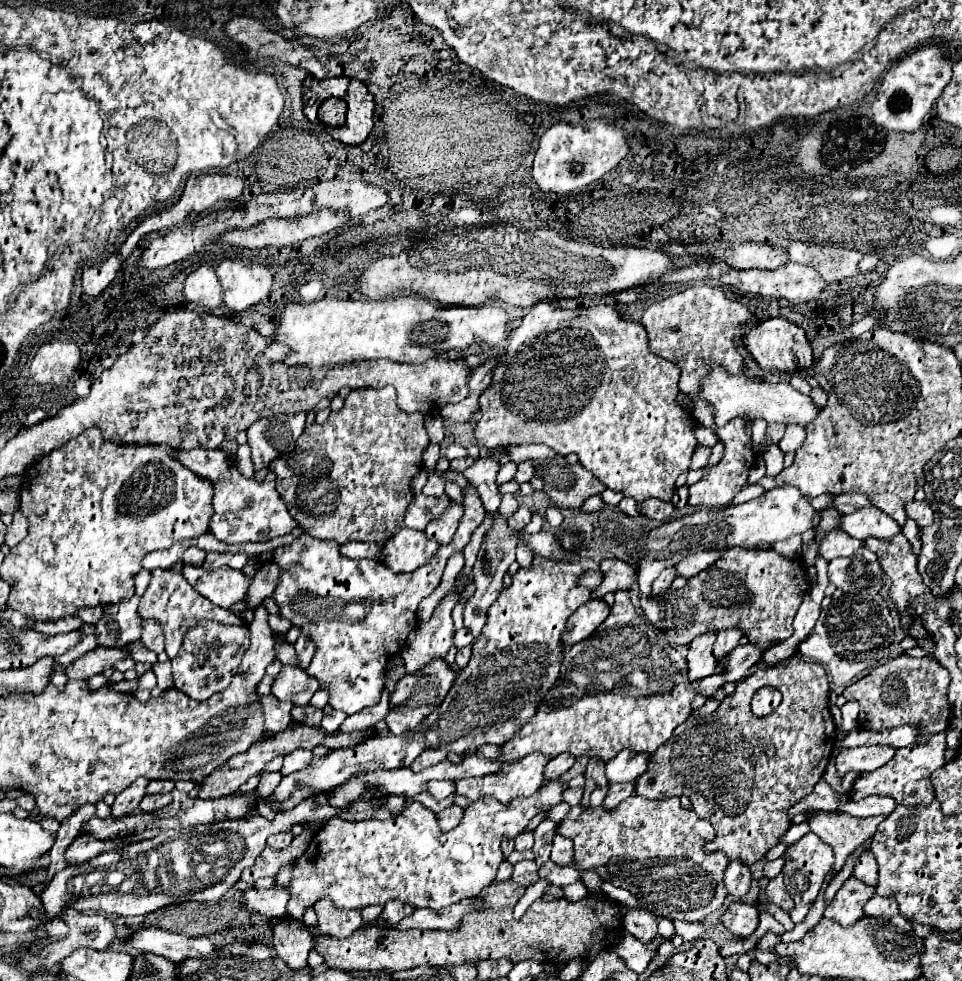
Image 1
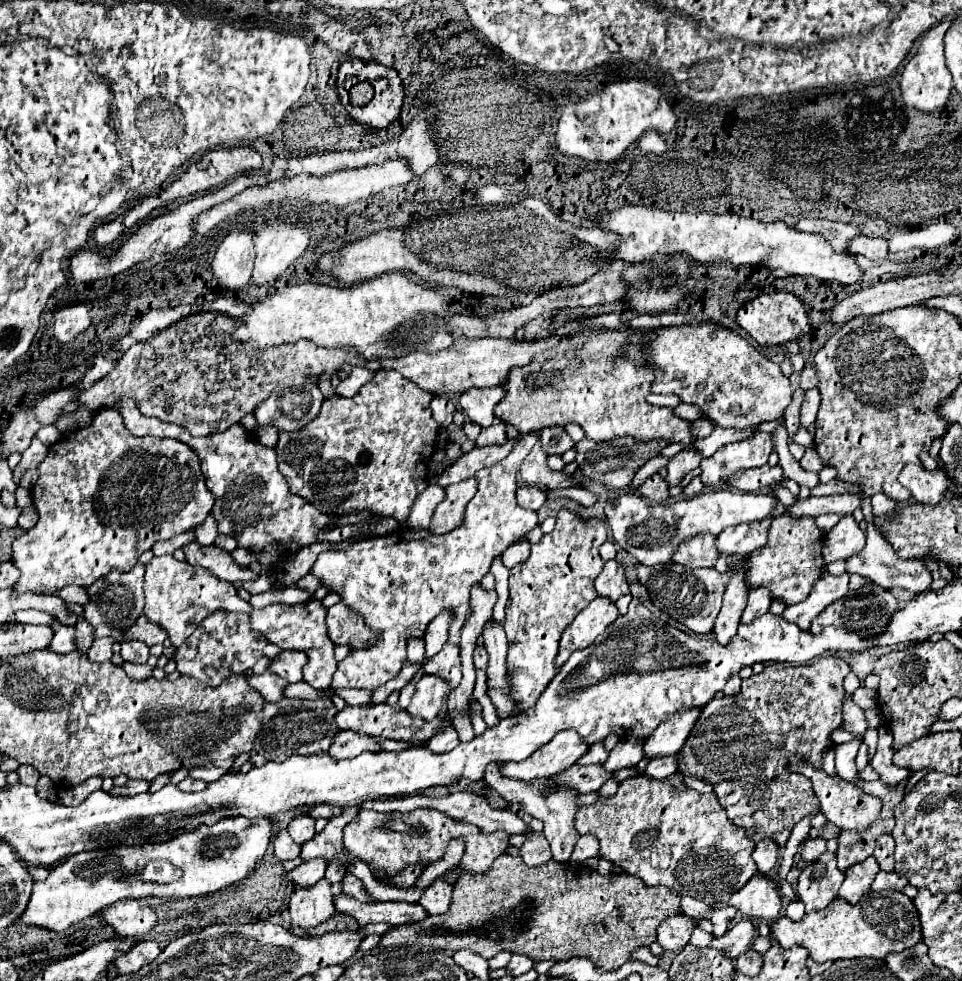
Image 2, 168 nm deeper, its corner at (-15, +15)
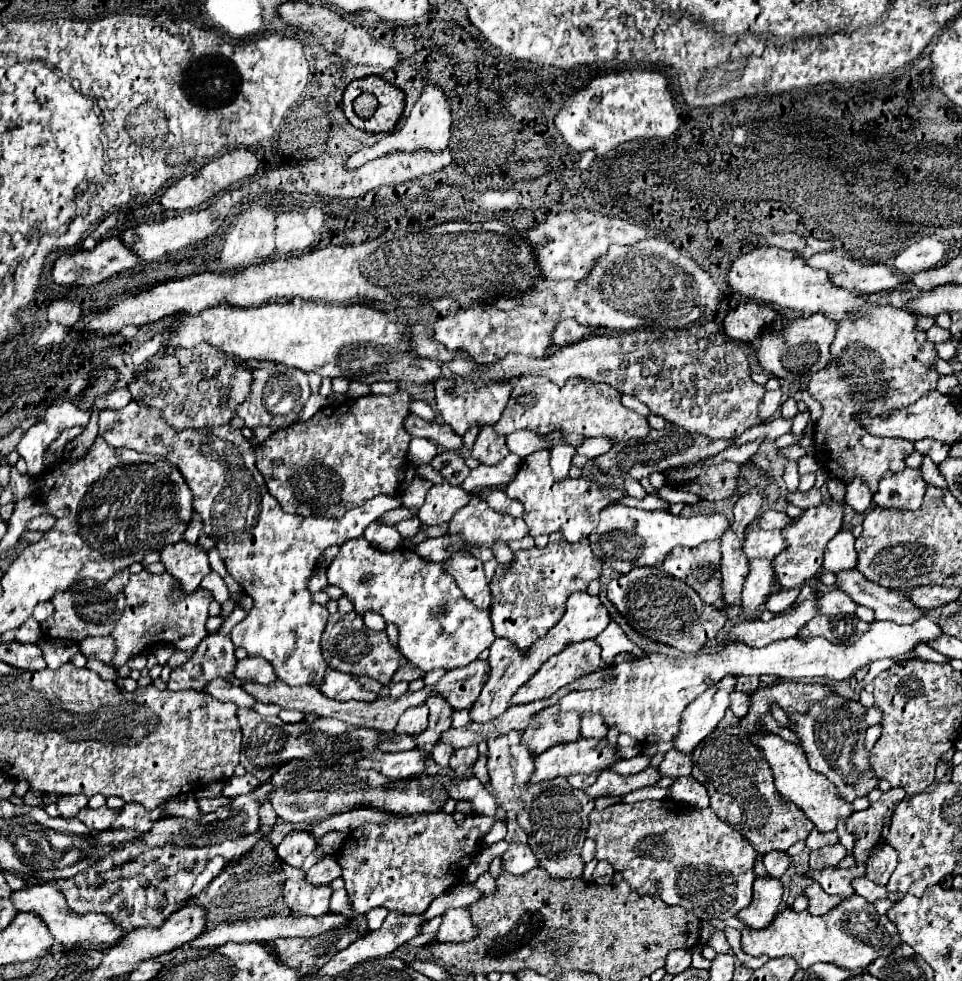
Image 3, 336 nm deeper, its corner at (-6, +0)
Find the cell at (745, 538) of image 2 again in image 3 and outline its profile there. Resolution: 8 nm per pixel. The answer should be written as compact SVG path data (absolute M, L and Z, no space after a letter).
M754 530L746 534L740 550L748 560L754 560L754 558L772 560L784 548L786 548L786 542L782 540L780 530Z

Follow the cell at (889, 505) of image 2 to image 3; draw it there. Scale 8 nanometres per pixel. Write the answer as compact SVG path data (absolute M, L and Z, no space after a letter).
M854 480L850 486L846 486L846 504L850 504L858 514L870 512L872 492L866 488L866 484L862 484L862 480Z

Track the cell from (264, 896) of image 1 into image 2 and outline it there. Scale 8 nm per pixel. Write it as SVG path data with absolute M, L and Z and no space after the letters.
M311 859L311 861L305 861L303 865L299 865L297 869L289 871L289 879L293 881L293 885L299 885L299 887L311 887L315 885L315 881L323 879L327 871L327 859Z

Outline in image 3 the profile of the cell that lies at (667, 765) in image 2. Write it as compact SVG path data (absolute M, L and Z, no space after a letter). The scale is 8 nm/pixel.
M676 750L666 752L664 760L658 766L658 772L662 778L678 778L678 776L690 776L690 756L682 756Z

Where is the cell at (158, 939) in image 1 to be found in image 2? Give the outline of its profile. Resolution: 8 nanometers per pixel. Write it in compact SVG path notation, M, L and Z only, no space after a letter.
M125 899L117 901L105 909L95 913L103 921L103 925L111 927L121 937L145 937L155 925L157 915L155 911L141 903L141 899Z

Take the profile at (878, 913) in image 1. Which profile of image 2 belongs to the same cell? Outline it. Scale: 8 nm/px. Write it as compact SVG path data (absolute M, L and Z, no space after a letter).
M879 871L871 889L873 891L885 891L885 889L891 889L891 891L901 891L903 887L907 885L907 879L905 877L899 877L897 873L887 873L887 871Z

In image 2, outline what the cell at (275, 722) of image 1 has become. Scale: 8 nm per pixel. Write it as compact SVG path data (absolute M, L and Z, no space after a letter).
M261 673L261 675L249 675L249 685L261 693L261 697L265 701L279 701L283 697L283 689L285 689L285 681L281 677L275 677L273 673Z

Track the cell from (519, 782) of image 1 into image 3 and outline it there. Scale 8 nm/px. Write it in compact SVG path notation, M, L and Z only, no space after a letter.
M580 738L574 744L558 744L534 758L534 772L528 786L554 780L558 776L568 778L572 774L600 772L616 760L620 760L620 754L616 748L610 748L606 740Z

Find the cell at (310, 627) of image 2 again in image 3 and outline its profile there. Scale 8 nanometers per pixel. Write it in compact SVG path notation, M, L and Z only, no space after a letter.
M134 402L120 410L100 410L98 426L108 446L160 454L182 472L192 490L194 514L202 518L206 534L216 542L216 550L234 580L254 600L248 616L232 628L232 642L250 656L274 664L282 682L290 686L320 686L328 670L320 652L320 636L328 620L328 610L326 606L312 604L306 590L308 578L324 548L362 536L366 526L376 522L384 512L398 508L402 498L374 496L342 518L330 520L288 514L270 496L256 468L252 444L232 426L212 428L210 432L176 432L156 412L140 408Z

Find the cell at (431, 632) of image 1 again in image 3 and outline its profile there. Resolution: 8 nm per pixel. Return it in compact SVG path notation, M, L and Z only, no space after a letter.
M430 692L426 706L430 708L430 724L428 728L418 736L418 740L422 740L422 744L430 744L430 740L434 740L434 736L440 736L444 730L450 728L452 722L452 708L446 702L444 696L440 696L438 692Z

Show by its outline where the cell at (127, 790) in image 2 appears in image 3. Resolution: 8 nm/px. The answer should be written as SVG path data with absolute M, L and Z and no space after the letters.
M100 806L100 808L82 808L78 812L78 818L88 826L88 828L94 828L94 830L102 830L102 828L110 828L112 822L116 820L116 816L120 814L120 810L112 810L108 806Z

